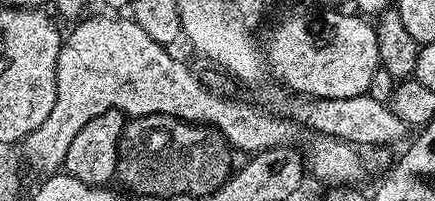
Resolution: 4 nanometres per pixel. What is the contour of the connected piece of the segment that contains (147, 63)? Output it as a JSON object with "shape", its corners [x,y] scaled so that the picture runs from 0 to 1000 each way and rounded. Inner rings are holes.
{"shape":[[[290,85],[290,95],[205,95],[191,90],[186,104],[172,109],[170,134],[161,154],[161,179],[149,179],[143,194],[143,239],[133,269],[129,303],[129,522],[120,522],[120,562],[110,562],[110,602],[101,602],[101,622],[92,622],[92,642],[83,642],[64,687],[53,692],[46,716],[51,771],[69,831],[80,831],[90,851],[90,876],[113,881],[136,846],[149,816],[152,766],[156,761],[156,721],[166,721],[166,682],[175,682],[175,662],[184,662],[184,642],[193,642],[193,622],[202,622],[202,602],[211,602],[211,582],[230,582],[230,562],[241,552],[278,552],[292,582],[315,582],[322,572],[402,572],[409,592],[421,592],[434,612],[469,612],[478,632],[499,632],[503,662],[526,701],[531,736],[540,756],[570,751],[568,761],[586,761],[607,746],[625,746],[637,731],[662,731],[690,741],[701,796],[701,846],[724,871],[736,905],[747,920],[823,920],[830,915],[832,891],[832,791],[825,736],[816,731],[811,711],[793,711],[772,682],[754,672],[738,672],[731,652],[708,652],[687,612],[678,612],[664,582],[651,582],[637,562],[623,567],[618,547],[600,552],[593,532],[582,532],[575,512],[554,512],[547,493],[526,493],[520,473],[508,473],[501,453],[490,453],[483,433],[471,433],[460,398],[446,378],[446,353],[428,313],[416,313],[400,274],[389,274],[384,239],[375,219],[349,204],[349,184],[340,184],[340,164],[331,164],[331,144],[322,144],[322,124],[308,109],[306,90]]]}

